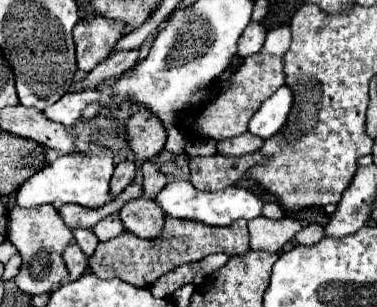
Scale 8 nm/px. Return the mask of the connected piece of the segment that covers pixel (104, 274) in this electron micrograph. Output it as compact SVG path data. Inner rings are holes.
M238 219L228 227L202 227L196 221L164 221L164 233L154 239L146 241L134 237L132 233L122 233L106 243L100 243L94 257L90 257L90 269L100 279L122 279L132 283L134 287L152 287L164 273L176 269L178 265L200 261L212 253L226 253L226 255L246 255L250 251L250 237L246 219Z

